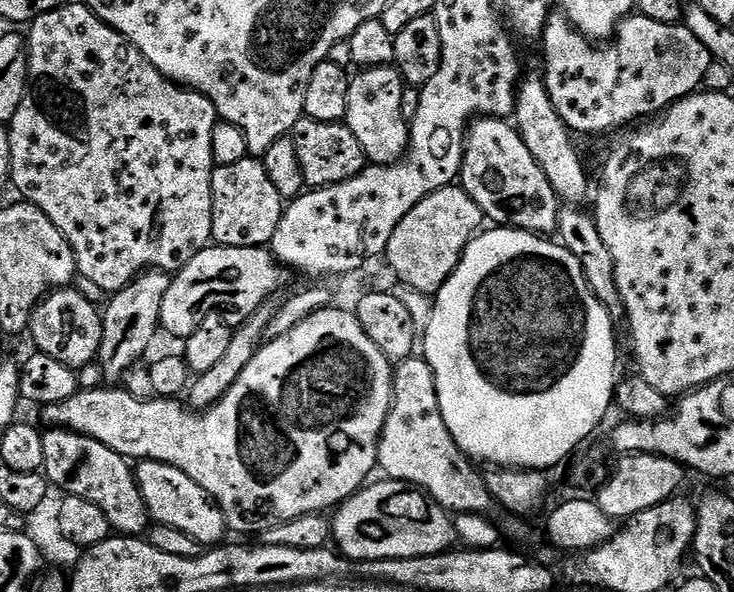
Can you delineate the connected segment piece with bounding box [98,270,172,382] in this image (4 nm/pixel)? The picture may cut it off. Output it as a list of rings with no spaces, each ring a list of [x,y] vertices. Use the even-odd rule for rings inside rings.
[[[155,270],[142,272],[103,305],[104,325],[102,326],[102,346],[98,363],[104,372],[105,381],[123,381],[126,373],[143,361],[150,338],[158,329],[160,303],[166,290],[170,290],[171,281],[172,276],[167,272]]]

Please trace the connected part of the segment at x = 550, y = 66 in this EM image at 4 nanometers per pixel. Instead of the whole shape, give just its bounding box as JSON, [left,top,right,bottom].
[542,10,714,136]

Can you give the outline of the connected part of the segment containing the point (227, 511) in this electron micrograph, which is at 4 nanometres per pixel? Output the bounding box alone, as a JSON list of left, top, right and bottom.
[43,306,394,534]

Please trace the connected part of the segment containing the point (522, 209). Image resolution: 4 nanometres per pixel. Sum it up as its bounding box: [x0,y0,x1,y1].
[458,116,561,234]

